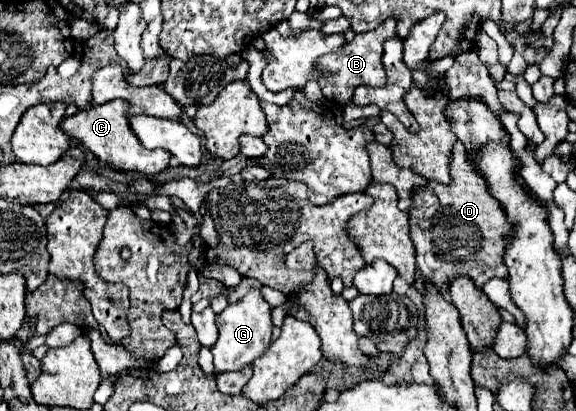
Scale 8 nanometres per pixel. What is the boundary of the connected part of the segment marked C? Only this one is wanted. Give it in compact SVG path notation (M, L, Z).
M113 99L105 105L89 107L79 111L73 117L65 117L65 121L61 121L61 129L69 137L81 141L83 149L93 153L95 159L99 159L101 163L107 163L109 167L117 171L133 171L133 173L141 173L149 177L161 173L169 165L169 153L161 149L155 149L155 151L145 149L141 141L137 141L137 137L133 135L131 127L127 125L125 111L127 111L127 103L123 99Z

